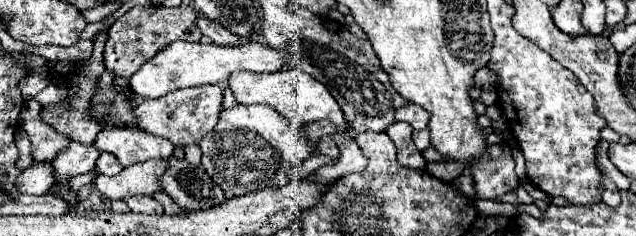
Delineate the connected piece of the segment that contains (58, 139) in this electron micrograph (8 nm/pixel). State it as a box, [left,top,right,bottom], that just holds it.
[20,101,70,161]

